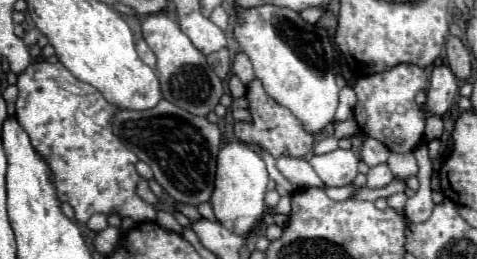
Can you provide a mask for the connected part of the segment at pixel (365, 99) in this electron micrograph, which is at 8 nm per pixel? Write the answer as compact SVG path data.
M399 64L387 72L379 72L355 82L355 120L365 136L385 144L391 152L413 152L423 142L425 116L415 104L417 92L427 90L427 76L415 64Z

